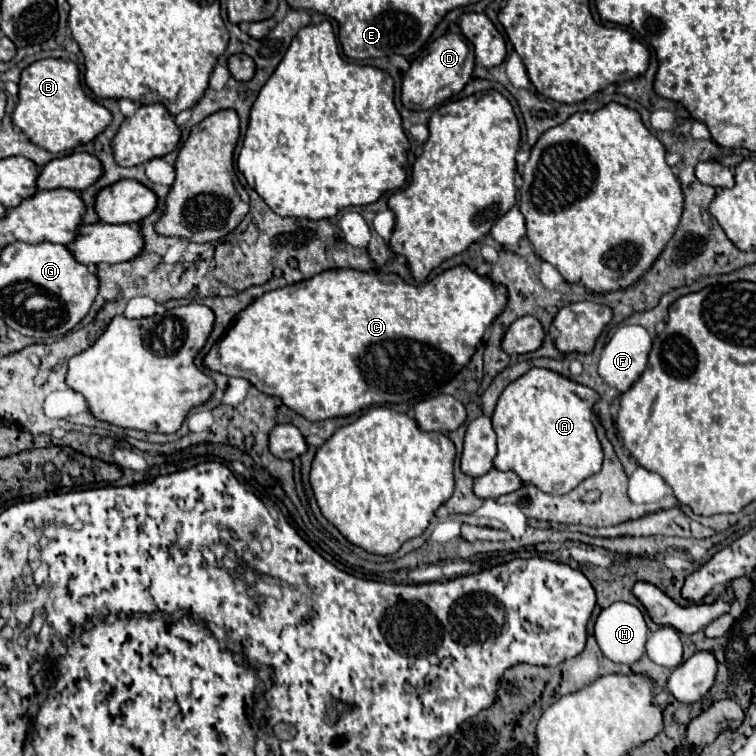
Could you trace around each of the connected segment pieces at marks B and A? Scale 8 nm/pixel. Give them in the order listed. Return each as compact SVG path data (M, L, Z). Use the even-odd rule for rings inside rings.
M36 60L22 70L18 88L18 102L12 112L14 126L20 128L32 144L52 154L94 140L106 128L106 124L110 124L110 112L86 96L80 84L78 66L70 60Z
M532 368L510 382L498 398L492 414L498 452L494 468L512 470L524 484L532 484L550 496L574 490L602 466L602 448L592 422L592 406L598 394L546 368Z

